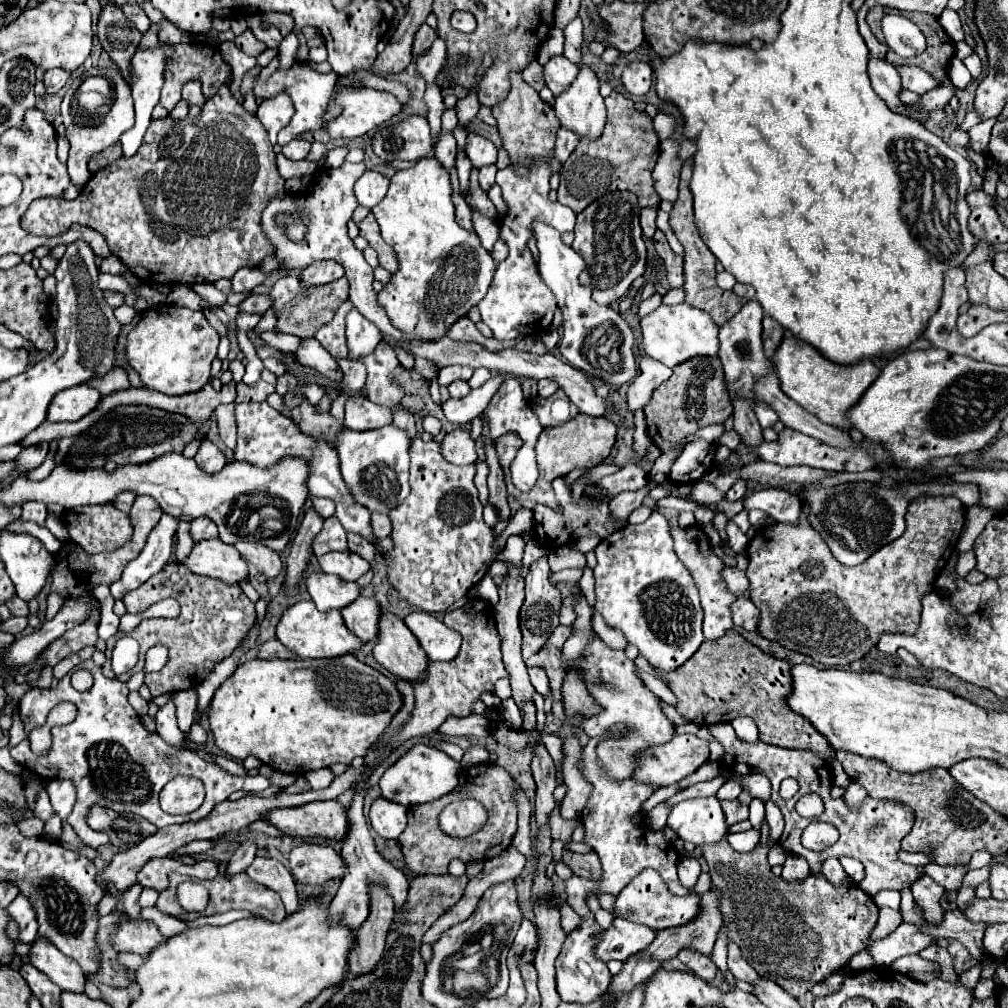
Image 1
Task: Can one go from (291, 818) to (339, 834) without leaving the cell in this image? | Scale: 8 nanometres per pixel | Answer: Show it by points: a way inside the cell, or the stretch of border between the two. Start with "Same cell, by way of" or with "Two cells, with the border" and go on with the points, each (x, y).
Same cell, by way of (316, 829)

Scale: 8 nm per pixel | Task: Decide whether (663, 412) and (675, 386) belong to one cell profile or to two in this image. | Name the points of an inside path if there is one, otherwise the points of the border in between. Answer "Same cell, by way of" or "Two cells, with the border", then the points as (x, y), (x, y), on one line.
Same cell, by way of (662, 397)

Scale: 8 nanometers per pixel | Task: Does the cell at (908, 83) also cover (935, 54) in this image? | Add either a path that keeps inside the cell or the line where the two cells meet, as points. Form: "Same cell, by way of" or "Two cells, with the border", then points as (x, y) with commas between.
Two cells, with the border (895, 66), (917, 65), (918, 67), (925, 69), (928, 73), (930, 73), (930, 75), (933, 75), (939, 82), (941, 82)

